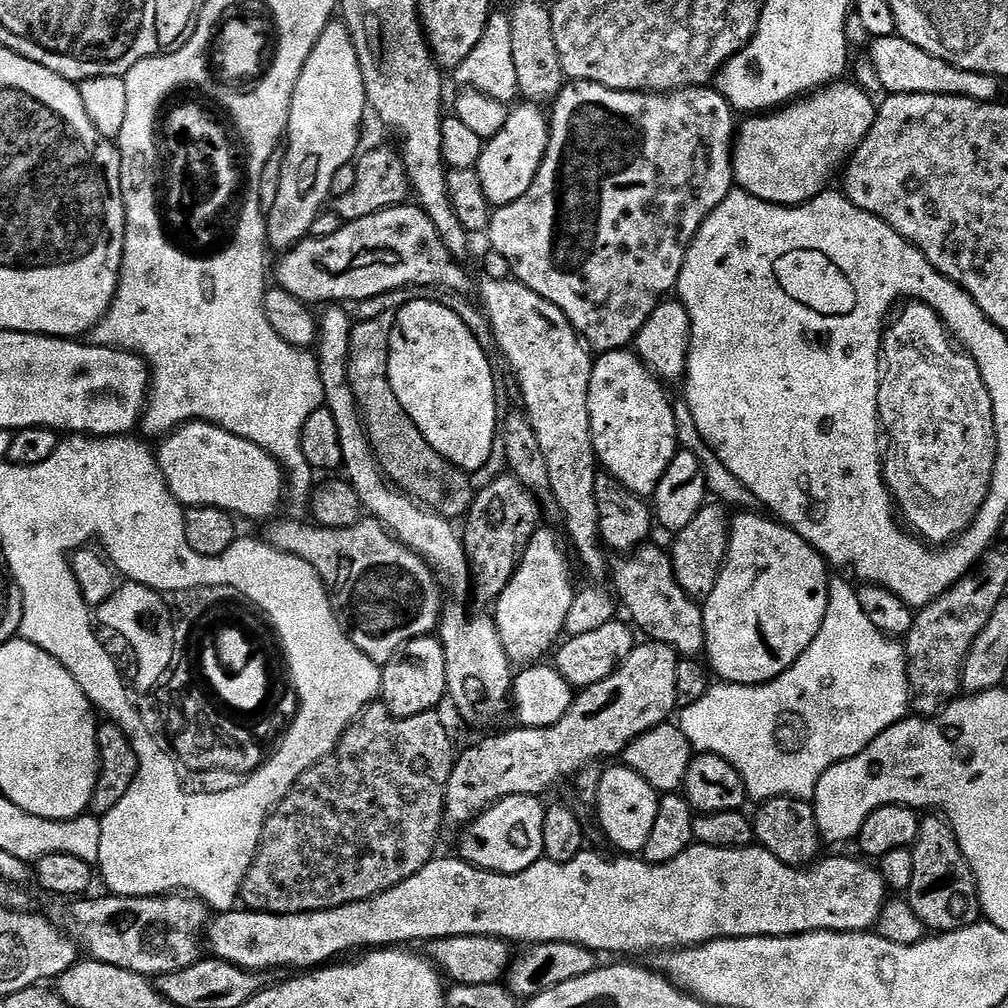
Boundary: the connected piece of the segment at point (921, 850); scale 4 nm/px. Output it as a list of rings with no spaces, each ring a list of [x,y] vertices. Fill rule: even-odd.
[[[939,814],[925,815],[918,826],[916,840],[910,847],[914,858],[914,878],[910,878],[906,899],[914,914],[922,918],[925,929],[936,934],[957,932],[977,923],[982,913],[976,879],[947,820]]]

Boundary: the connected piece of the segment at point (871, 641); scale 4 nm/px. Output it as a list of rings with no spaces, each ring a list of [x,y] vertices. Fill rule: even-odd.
[[[833,579],[828,589],[826,618],[822,618],[822,626],[818,630],[814,642],[810,642],[806,651],[781,676],[765,684],[713,683],[708,692],[702,694],[702,698],[685,703],[679,709],[678,727],[682,730],[682,734],[686,734],[686,738],[697,753],[709,752],[718,754],[718,758],[726,758],[726,762],[730,762],[730,766],[734,766],[734,770],[738,770],[738,774],[742,774],[742,782],[746,782],[746,790],[753,801],[763,802],[779,796],[793,796],[799,800],[811,801],[812,797],[816,795],[816,787],[822,774],[826,774],[826,770],[830,770],[830,766],[834,766],[846,758],[854,758],[854,754],[866,750],[866,746],[870,746],[870,742],[874,742],[874,738],[878,738],[878,734],[882,734],[890,726],[905,719],[909,712],[908,659],[904,653],[903,643],[899,639],[886,635],[882,630],[878,630],[878,626],[874,626],[874,622],[870,622],[870,618],[866,618],[862,606],[858,606],[856,588],[853,585],[848,585],[844,580]]]

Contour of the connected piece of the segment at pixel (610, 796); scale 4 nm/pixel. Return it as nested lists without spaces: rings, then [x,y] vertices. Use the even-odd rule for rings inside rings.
[[[617,766],[604,768],[601,788],[598,790],[595,811],[600,811],[600,824],[614,847],[624,854],[643,853],[646,838],[654,827],[654,814],[658,814],[658,794],[634,771],[633,768]]]

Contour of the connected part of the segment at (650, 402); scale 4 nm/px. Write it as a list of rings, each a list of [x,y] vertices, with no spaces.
[[[632,350],[601,352],[595,357],[590,374],[588,409],[590,430],[599,467],[622,486],[629,488],[635,496],[651,497],[655,493],[666,466],[676,457],[676,412],[664,393],[665,385],[654,375],[651,368]]]

